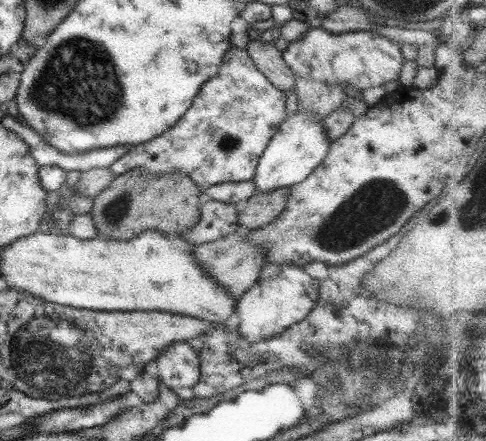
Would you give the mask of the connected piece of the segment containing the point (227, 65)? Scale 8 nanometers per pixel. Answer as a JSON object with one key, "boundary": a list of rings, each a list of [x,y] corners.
{"boundary":[[[231,45],[221,60],[218,72],[199,88],[191,105],[175,125],[151,141],[129,146],[125,153],[108,168],[115,176],[137,167],[147,169],[153,175],[159,176],[180,171],[195,183],[203,194],[210,185],[250,180],[259,156],[272,135],[275,135],[276,127],[285,118],[283,92],[267,81],[267,78],[255,67],[246,50]]]}

